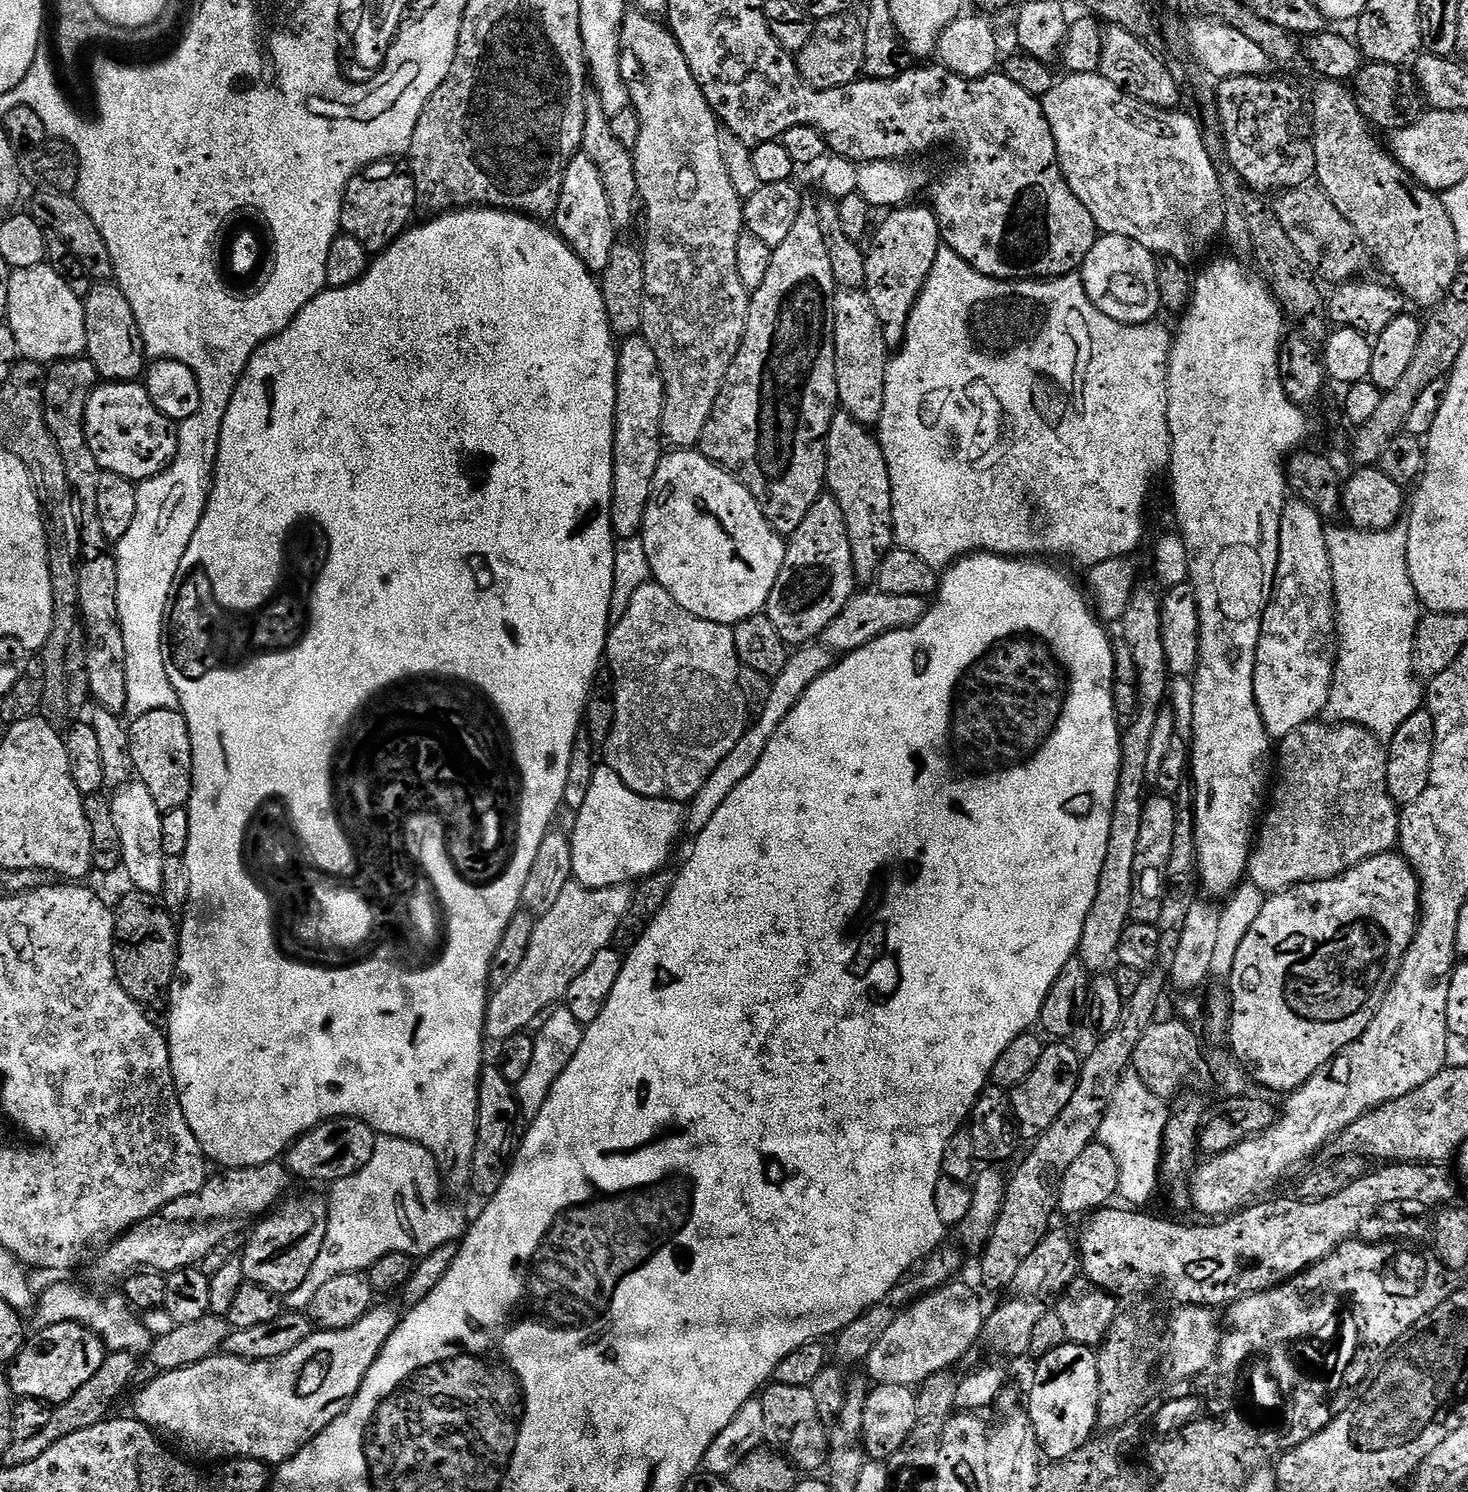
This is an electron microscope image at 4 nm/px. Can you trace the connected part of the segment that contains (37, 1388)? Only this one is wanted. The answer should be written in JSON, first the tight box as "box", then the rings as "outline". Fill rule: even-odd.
{"box":[7,1324,105,1406],"outline":[[[55,1324],[40,1328],[37,1333],[11,1361],[7,1369],[8,1381],[17,1397],[38,1398],[53,1406],[65,1404],[74,1393],[82,1390],[82,1386],[86,1386],[86,1382],[90,1382],[90,1378],[94,1378],[94,1374],[98,1374],[98,1370],[102,1370],[105,1341],[85,1324]]]}

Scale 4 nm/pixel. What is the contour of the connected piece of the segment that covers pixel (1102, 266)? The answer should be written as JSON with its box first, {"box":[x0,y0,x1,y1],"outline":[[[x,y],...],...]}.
{"box":[1082,235,1162,324],"outline":[[[1101,235],[1096,244],[1086,254],[1082,269],[1084,289],[1110,318],[1123,324],[1146,324],[1157,319],[1156,311],[1161,311],[1162,305],[1158,294],[1158,260],[1152,249],[1121,236]]]}

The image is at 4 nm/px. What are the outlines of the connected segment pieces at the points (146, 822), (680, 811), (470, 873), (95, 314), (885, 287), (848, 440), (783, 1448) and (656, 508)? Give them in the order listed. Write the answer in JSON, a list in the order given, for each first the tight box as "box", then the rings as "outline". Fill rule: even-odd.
[{"box":[111,778,164,893],"outline":[[[139,778],[129,779],[116,796],[111,797],[114,822],[118,826],[118,838],[122,846],[122,868],[132,879],[131,887],[138,892],[163,893],[164,858],[162,850],[162,813],[158,802],[154,802],[150,790]]]},{"box":[570,766,686,888],"outline":[[[607,766],[597,767],[594,774],[594,782],[590,782],[590,786],[586,790],[586,802],[582,802],[582,806],[575,813],[576,825],[570,831],[570,839],[572,841],[572,874],[575,883],[586,886],[587,888],[613,888],[619,884],[631,885],[633,882],[639,882],[646,876],[653,876],[654,873],[661,871],[665,867],[664,864],[672,856],[672,847],[676,844],[676,839],[683,833],[686,828],[686,808],[683,803],[675,800],[659,800],[653,796],[643,796],[634,790],[630,790],[630,786],[626,786],[626,782],[622,782],[622,778],[618,778],[618,774],[613,768]]]},{"box":[164,206,618,1189],"outline":[[[473,206],[436,214],[428,218],[425,224],[418,224],[409,227],[389,248],[379,253],[369,263],[361,280],[350,286],[328,288],[319,292],[290,322],[290,326],[286,326],[286,330],[254,349],[234,390],[234,398],[230,400],[229,409],[226,410],[225,421],[222,422],[216,470],[212,474],[212,491],[208,494],[204,517],[198,522],[198,530],[194,530],[194,538],[190,538],[190,546],[186,546],[186,554],[182,554],[182,562],[178,566],[176,587],[172,589],[170,601],[170,642],[164,646],[166,674],[170,674],[170,682],[180,699],[179,711],[184,713],[192,743],[192,797],[186,805],[190,818],[190,838],[183,854],[186,866],[190,866],[190,898],[182,913],[184,921],[181,919],[178,924],[180,957],[176,959],[176,976],[172,980],[170,1003],[166,1008],[166,1039],[182,1114],[186,1114],[186,1122],[194,1138],[198,1138],[205,1157],[213,1165],[221,1164],[221,1169],[257,1168],[279,1161],[290,1144],[311,1128],[317,1128],[323,1120],[333,1120],[335,1116],[353,1116],[369,1124],[373,1132],[380,1136],[397,1136],[427,1148],[436,1159],[443,1183],[447,1187],[449,1184],[452,1188],[467,1189],[472,1179],[478,1130],[480,1074],[486,1064],[484,1019],[490,999],[490,962],[494,958],[494,950],[498,950],[498,942],[502,942],[502,934],[506,934],[506,926],[510,926],[510,918],[521,911],[522,890],[526,886],[526,878],[530,878],[530,866],[534,866],[534,858],[538,858],[538,846],[542,846],[542,838],[546,838],[553,827],[552,819],[555,818],[556,811],[564,804],[570,758],[576,736],[582,731],[580,719],[584,716],[584,707],[588,704],[596,671],[600,664],[602,668],[602,661],[606,656],[610,631],[610,598],[614,590],[614,550],[617,542],[612,530],[610,510],[614,486],[618,344],[612,335],[606,302],[600,293],[597,277],[576,257],[563,236],[553,231],[549,225],[549,229],[544,225],[547,223],[503,208]],[[419,676],[424,676],[424,684],[408,684],[408,680],[416,680]],[[452,728],[460,729],[452,736]],[[432,788],[437,792],[436,816],[432,816],[428,808],[420,809],[420,792],[428,796]],[[319,832],[336,832],[340,860],[332,861],[328,857],[323,842],[316,837]],[[375,836],[392,840],[391,864],[396,872],[404,872],[404,868],[408,868],[408,872],[416,872],[416,864],[420,864],[420,872],[432,872],[432,880],[436,880],[440,896],[451,897],[455,893],[456,884],[460,887],[460,904],[456,898],[448,899],[450,932],[436,932],[436,936],[428,932],[428,936],[424,936],[424,932],[420,932],[420,920],[388,920],[388,904],[372,904],[372,896],[380,896],[380,900],[388,896],[388,884],[384,884],[384,880],[360,880],[360,876],[366,875],[366,868],[356,868],[356,860],[350,860],[352,851],[348,849],[348,840]],[[299,848],[300,868],[296,868],[296,851]],[[255,860],[260,863],[257,868],[247,868],[244,865],[252,864]]]},{"box":[83,283,146,382],"outline":[[[93,283],[90,294],[83,297],[83,302],[88,343],[86,356],[96,368],[97,377],[104,382],[139,381],[146,371],[142,330],[138,330],[138,318],[134,318],[134,310],[130,310],[130,302],[126,302],[126,294],[122,294],[119,284]]]},{"box":[866,207,942,350],"outline":[[[912,207],[891,209],[885,215],[888,217],[879,221],[871,241],[872,249],[869,247],[866,252],[866,291],[870,302],[874,302],[880,323],[884,325],[884,340],[892,350],[899,349],[904,342],[908,315],[914,310],[930,278],[934,258],[942,246],[940,223],[935,211],[931,207]]]},{"box":[827,410,896,585],"outline":[[[840,410],[828,431],[827,491],[842,506],[850,538],[850,554],[857,581],[871,585],[880,572],[886,554],[896,544],[892,529],[892,487],[880,441],[870,433],[869,425],[858,422],[849,412]]]},{"box":[762,1383,829,1469],"outline":[[[769,1383],[763,1389],[762,1399],[766,1410],[765,1441],[771,1447],[785,1453],[797,1469],[825,1467],[828,1458],[829,1429],[824,1428],[820,1417],[820,1404],[812,1388],[799,1388],[785,1384]]]},{"box":[642,450,788,626],"outline":[[[672,450],[661,455],[660,465],[654,474],[654,486],[650,494],[650,502],[646,510],[644,519],[644,530],[642,539],[646,546],[646,558],[650,558],[650,570],[652,571],[652,580],[660,584],[690,614],[698,618],[706,618],[706,622],[718,622],[735,626],[741,624],[746,618],[761,615],[767,609],[770,590],[774,590],[774,582],[778,582],[778,574],[784,565],[784,559],[788,553],[788,545],[785,537],[772,528],[772,523],[762,514],[759,502],[750,494],[750,490],[741,480],[737,480],[732,473],[724,468],[720,468],[712,460],[707,460],[699,450]]]}]

